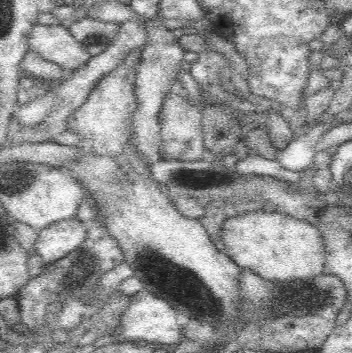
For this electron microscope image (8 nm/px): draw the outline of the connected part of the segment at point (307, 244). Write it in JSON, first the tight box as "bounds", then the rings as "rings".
{"bounds":[222,212,326,282],"rings":[[[244,212],[232,216],[222,226],[224,254],[242,270],[256,272],[268,282],[292,282],[292,280],[312,280],[324,274],[326,266],[326,246],[320,228],[296,220],[284,212]]]}

